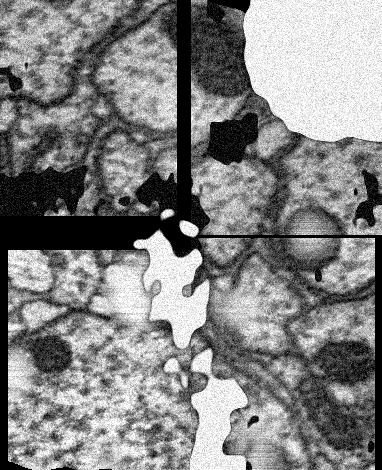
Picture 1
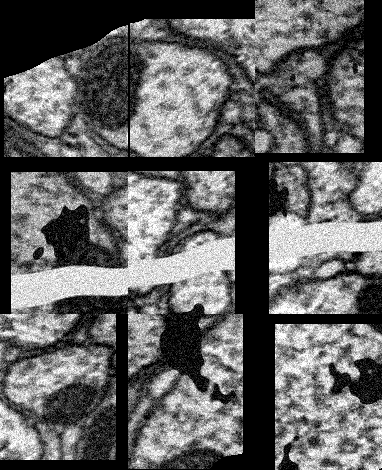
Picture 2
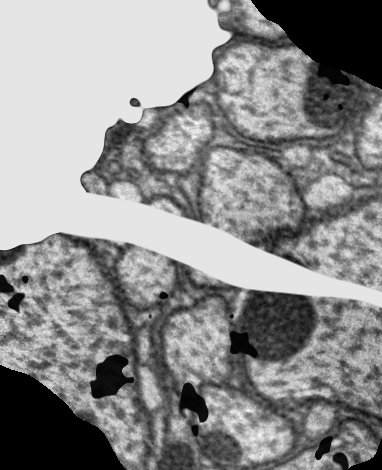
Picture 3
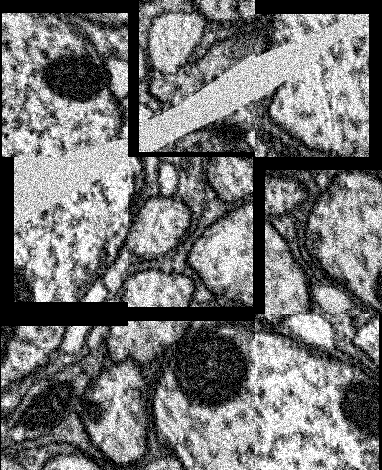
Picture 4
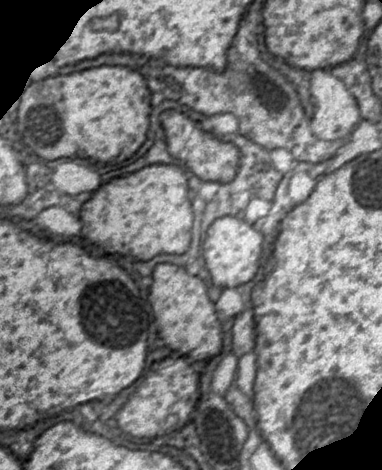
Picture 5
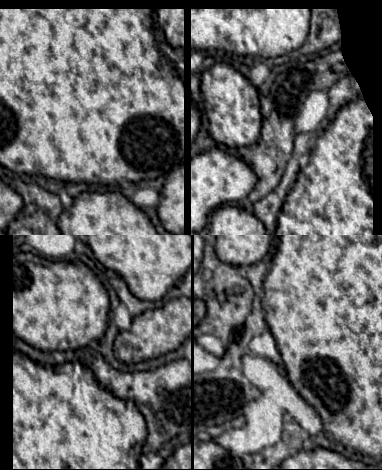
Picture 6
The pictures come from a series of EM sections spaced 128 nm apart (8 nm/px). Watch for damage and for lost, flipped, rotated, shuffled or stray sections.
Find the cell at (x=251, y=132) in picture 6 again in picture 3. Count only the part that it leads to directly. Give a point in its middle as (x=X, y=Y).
(x=233, y=431)

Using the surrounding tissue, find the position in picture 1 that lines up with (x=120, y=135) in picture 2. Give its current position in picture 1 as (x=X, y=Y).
(x=225, y=100)

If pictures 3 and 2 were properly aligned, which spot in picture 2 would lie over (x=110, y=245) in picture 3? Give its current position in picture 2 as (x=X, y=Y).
(x=277, y=272)

